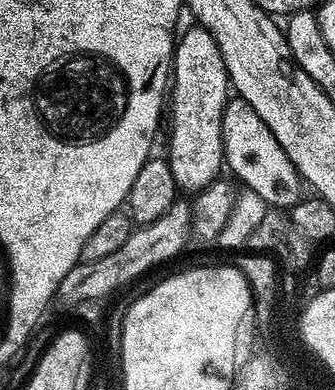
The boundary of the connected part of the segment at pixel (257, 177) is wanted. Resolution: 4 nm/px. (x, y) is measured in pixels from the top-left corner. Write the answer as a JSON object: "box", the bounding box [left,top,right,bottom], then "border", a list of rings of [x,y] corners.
{"box":[223,96,305,208],"border":[[[238,96],[223,107],[223,152],[226,169],[231,169],[244,182],[242,185],[256,193],[268,207],[292,208],[304,197],[305,183],[299,176],[299,169],[289,160],[285,148],[281,148],[277,136],[269,132],[265,120]]]}

